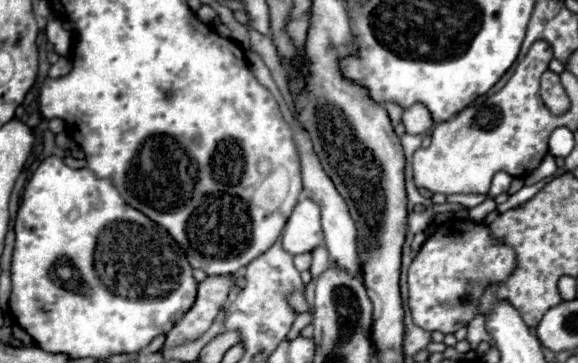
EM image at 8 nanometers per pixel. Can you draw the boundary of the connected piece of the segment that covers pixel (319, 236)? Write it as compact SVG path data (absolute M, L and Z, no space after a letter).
M302 200L292 210L284 232L282 232L282 244L284 250L290 254L302 254L312 252L316 246L320 246L324 240L322 224L320 224L320 206L312 200Z

